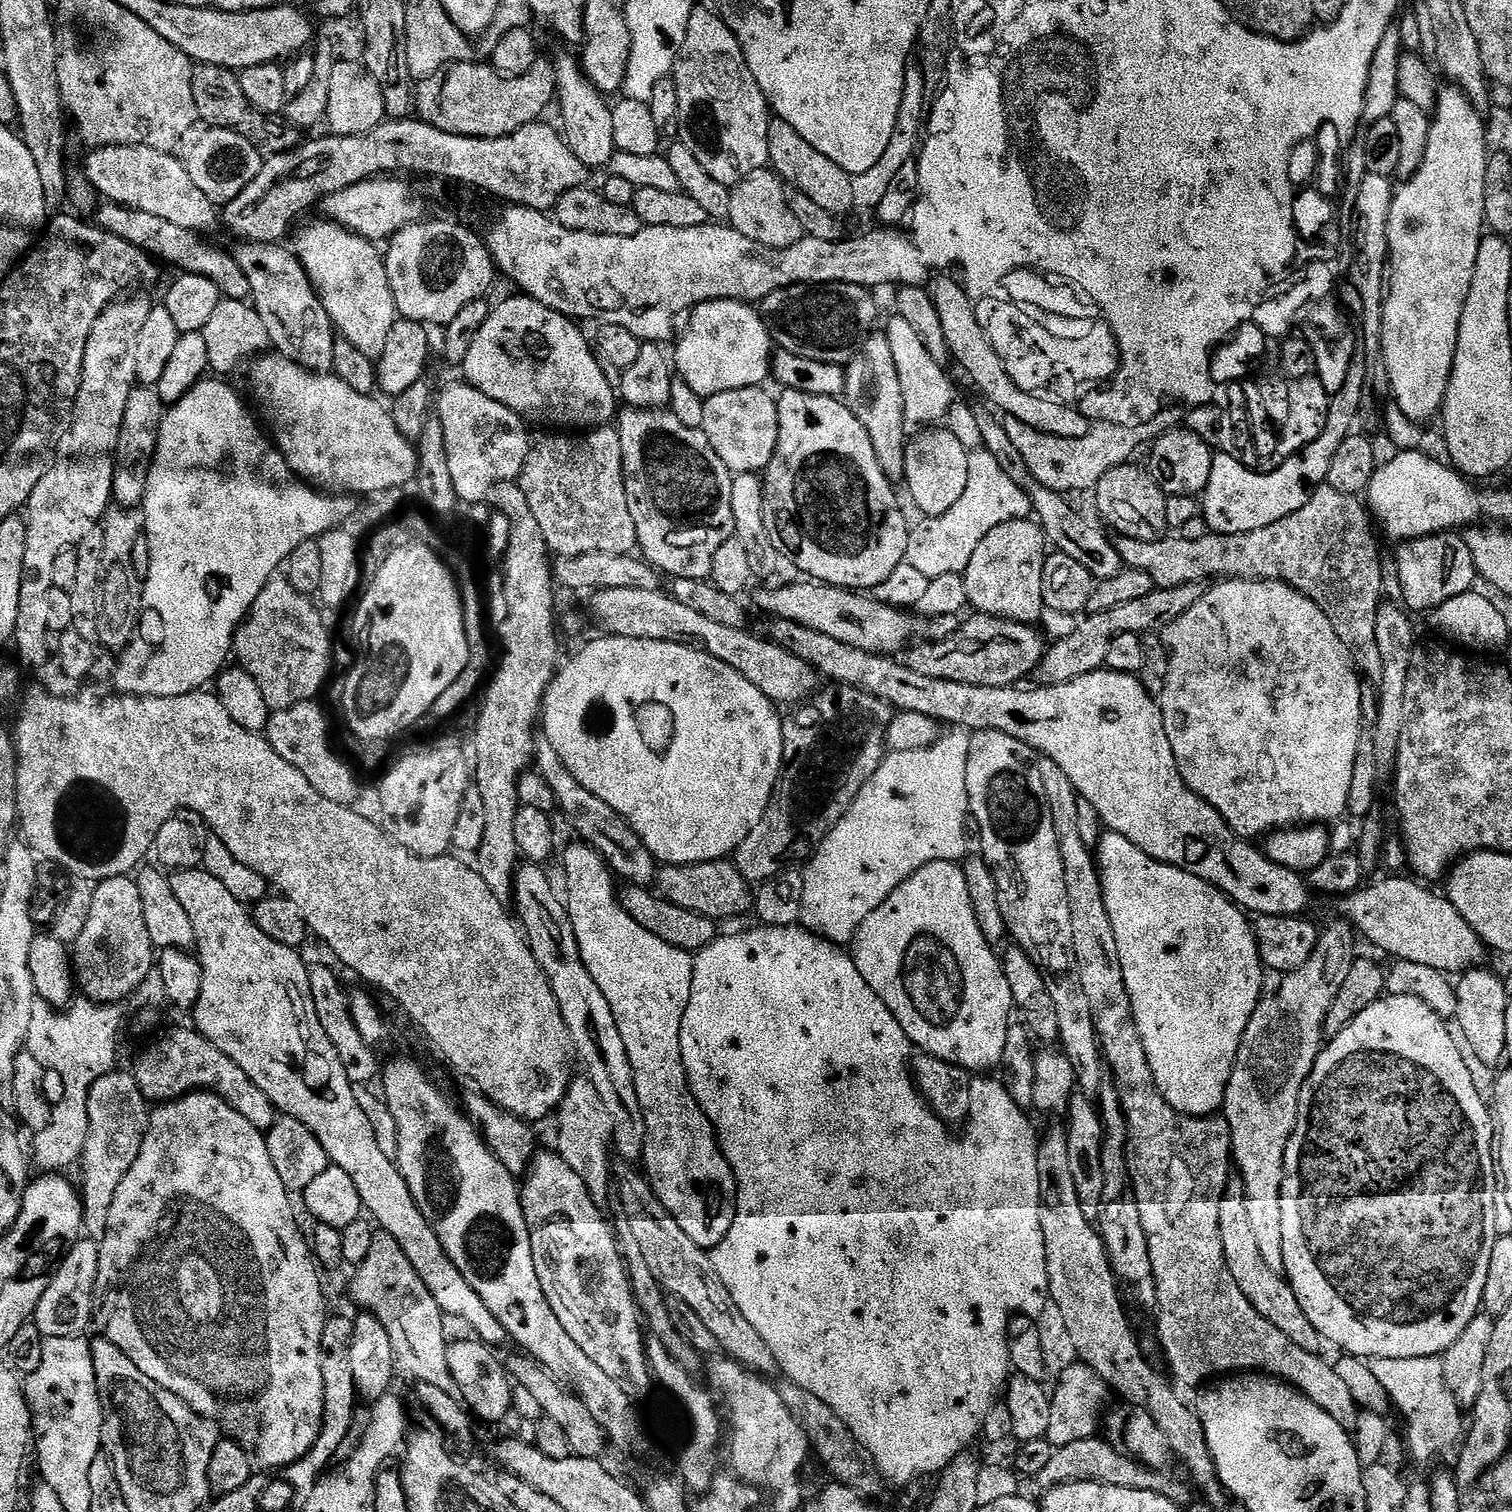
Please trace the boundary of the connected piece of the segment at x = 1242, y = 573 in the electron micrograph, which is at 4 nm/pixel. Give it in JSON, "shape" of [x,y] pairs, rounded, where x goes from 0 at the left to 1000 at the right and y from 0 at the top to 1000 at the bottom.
{"shape":[[[874,321],[868,326],[868,329],[861,335],[861,337],[856,337],[848,345],[842,345],[840,348],[835,348],[835,351],[829,351],[824,353],[813,353],[805,354],[800,353],[792,356],[790,358],[784,358],[780,356],[768,356],[767,357],[751,357],[747,354],[741,354],[737,358],[739,366],[744,376],[755,377],[762,383],[765,389],[776,389],[785,386],[804,385],[808,382],[816,384],[847,384],[856,390],[864,393],[866,398],[869,398],[880,409],[880,414],[882,414],[882,419],[888,422],[888,427],[894,433],[894,438],[900,445],[912,442],[911,419],[909,412],[914,399],[914,363],[910,360],[911,353],[909,351],[906,339],[897,329],[891,328],[885,324]]]}

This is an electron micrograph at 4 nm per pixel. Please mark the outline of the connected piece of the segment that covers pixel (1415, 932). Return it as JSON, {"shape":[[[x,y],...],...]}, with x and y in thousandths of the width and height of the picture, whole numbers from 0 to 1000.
{"shape":[[[921,578],[919,582],[887,592],[884,601],[901,621],[903,619],[909,626],[921,632],[921,636],[938,636],[940,639],[948,639],[948,642],[956,644],[968,644],[977,640],[983,630],[979,618],[962,602],[957,592],[952,591],[952,593],[944,588],[946,587],[934,582]]]}

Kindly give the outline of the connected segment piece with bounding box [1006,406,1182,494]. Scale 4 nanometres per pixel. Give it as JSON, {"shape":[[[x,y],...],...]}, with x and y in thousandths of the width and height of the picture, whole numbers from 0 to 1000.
{"shape":[[[778,269],[770,269],[761,277],[759,281],[745,283],[737,280],[723,280],[720,286],[716,287],[716,290],[700,290],[689,287],[671,276],[666,278],[665,282],[669,292],[677,304],[677,308],[683,312],[684,317],[698,325],[708,327],[708,325],[717,325],[719,323],[720,325],[724,323],[725,320],[734,310],[739,309],[740,307],[747,306],[749,304],[749,301],[753,298],[754,294],[761,294],[762,292],[765,291],[769,287],[781,282],[781,271]]]}

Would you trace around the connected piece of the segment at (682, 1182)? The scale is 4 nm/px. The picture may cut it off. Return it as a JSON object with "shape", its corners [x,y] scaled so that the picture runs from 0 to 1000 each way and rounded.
{"shape":[[[386,557],[380,558],[373,563],[373,587],[376,589],[376,606],[382,620],[385,636],[390,643],[390,646],[396,651],[399,659],[403,663],[406,676],[408,677],[409,683],[416,698],[419,720],[421,721],[421,728],[427,742],[425,774],[431,784],[432,790],[451,811],[454,818],[466,827],[474,825],[487,807],[487,777],[476,759],[474,747],[459,726],[458,719],[455,718],[455,711],[450,696],[450,679],[458,654],[458,630],[452,630],[450,627],[438,623],[438,620],[430,618],[430,615],[425,615],[425,612],[422,612],[422,610],[417,607],[409,593],[407,595],[407,587],[405,585],[406,579],[399,571],[399,567]]]}

